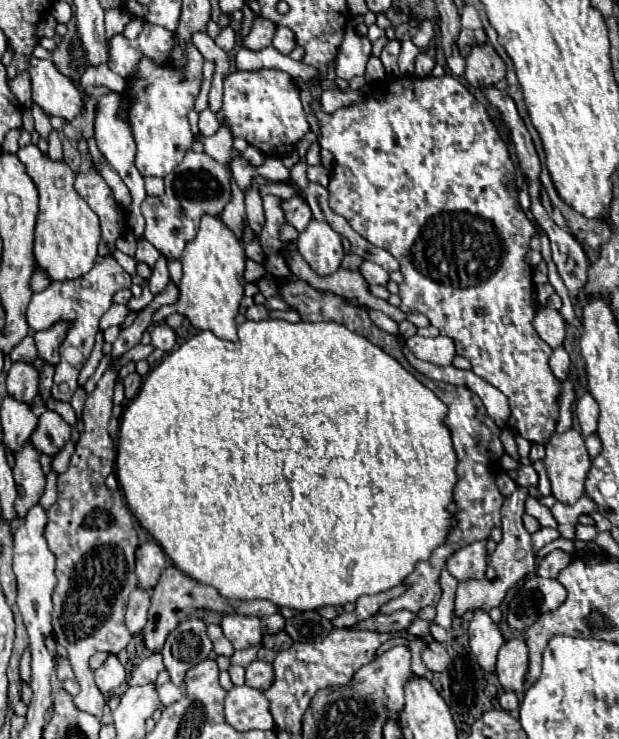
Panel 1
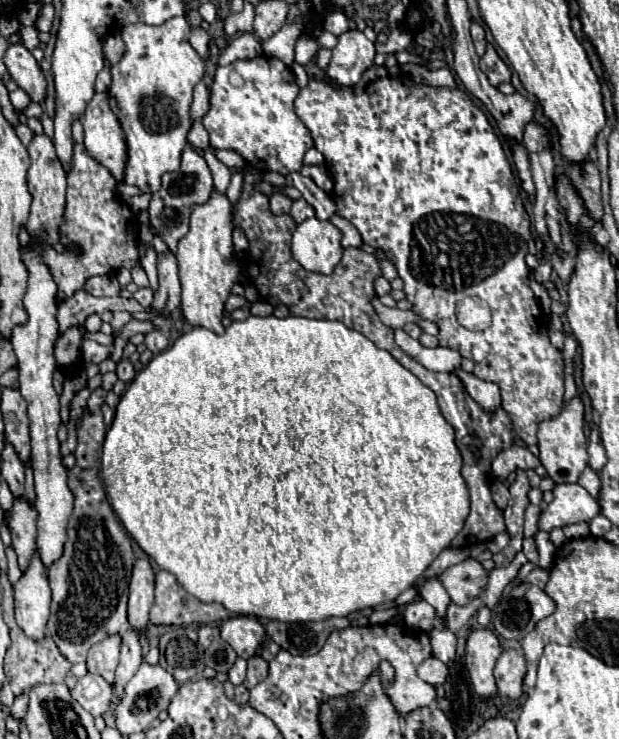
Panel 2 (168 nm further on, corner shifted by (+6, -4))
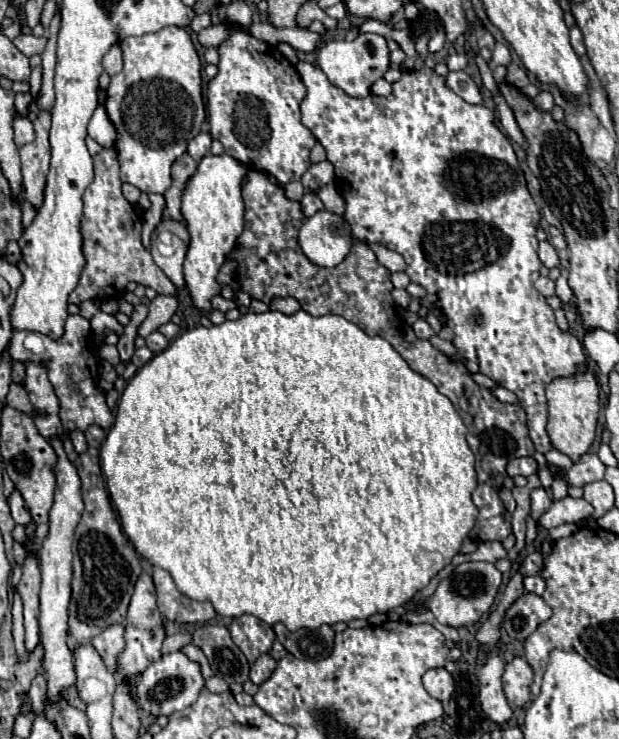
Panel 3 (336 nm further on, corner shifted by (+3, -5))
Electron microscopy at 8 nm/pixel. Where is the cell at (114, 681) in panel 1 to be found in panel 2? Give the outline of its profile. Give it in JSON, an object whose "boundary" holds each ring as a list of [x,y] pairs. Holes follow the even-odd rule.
{"boundary":[[[114,633],[106,637],[104,641],[90,647],[88,653],[88,671],[102,675],[108,683],[114,683],[114,671],[118,667],[118,655],[120,655],[120,635]]]}

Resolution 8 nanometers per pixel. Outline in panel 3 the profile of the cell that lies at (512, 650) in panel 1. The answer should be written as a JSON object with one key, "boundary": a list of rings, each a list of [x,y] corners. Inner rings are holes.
{"boundary":[[[513,658],[503,672],[503,692],[509,702],[525,706],[529,700],[529,686],[533,682],[533,670],[525,658]]]}

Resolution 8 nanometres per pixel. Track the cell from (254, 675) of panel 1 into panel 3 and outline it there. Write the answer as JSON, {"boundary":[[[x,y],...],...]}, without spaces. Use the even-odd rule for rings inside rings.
{"boundary":[[[261,654],[261,658],[257,658],[257,662],[251,666],[251,674],[249,674],[251,682],[259,686],[273,674],[275,666],[277,666],[277,662],[269,654]]]}

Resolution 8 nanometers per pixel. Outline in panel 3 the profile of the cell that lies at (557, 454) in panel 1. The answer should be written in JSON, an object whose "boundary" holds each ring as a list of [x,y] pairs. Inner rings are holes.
{"boundary":[[[593,372],[575,376],[575,378],[557,378],[547,386],[547,434],[551,446],[563,454],[569,454],[573,462],[579,462],[581,454],[589,450],[597,432],[599,418],[599,386]]]}

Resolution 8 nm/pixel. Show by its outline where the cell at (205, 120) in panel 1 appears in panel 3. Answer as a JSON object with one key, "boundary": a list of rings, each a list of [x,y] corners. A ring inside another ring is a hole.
{"boundary":[[[199,132],[191,142],[189,142],[189,148],[187,152],[195,158],[195,160],[201,160],[205,154],[209,154],[211,150],[211,136],[209,132]]]}

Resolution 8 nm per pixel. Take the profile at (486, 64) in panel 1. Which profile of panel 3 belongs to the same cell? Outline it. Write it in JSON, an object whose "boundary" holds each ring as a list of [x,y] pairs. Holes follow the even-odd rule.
{"boundary":[[[513,62],[507,64],[507,76],[505,76],[505,82],[511,84],[511,86],[515,86],[515,88],[523,88],[523,86],[529,84],[525,70],[519,68],[519,66],[513,64]]]}

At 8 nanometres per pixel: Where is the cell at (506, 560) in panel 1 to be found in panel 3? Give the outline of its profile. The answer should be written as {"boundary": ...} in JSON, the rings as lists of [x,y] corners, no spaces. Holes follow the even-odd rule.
{"boundary":[[[533,474],[533,476],[529,476],[527,478],[527,486],[523,486],[523,488],[513,488],[513,498],[515,498],[515,502],[517,502],[517,508],[515,508],[515,512],[513,512],[513,534],[515,534],[515,538],[517,538],[517,542],[515,542],[515,546],[507,552],[507,558],[509,560],[515,560],[517,556],[519,556],[519,552],[525,548],[525,518],[529,516],[529,510],[531,510],[531,490],[533,488],[537,488],[537,486],[541,486],[541,482],[539,482],[539,476],[537,474]]]}

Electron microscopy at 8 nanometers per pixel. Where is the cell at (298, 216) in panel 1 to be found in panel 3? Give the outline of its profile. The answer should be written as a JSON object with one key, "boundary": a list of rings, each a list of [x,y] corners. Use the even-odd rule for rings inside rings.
{"boundary":[[[305,194],[303,198],[301,198],[301,210],[303,210],[303,214],[309,218],[309,216],[313,216],[315,212],[319,212],[319,210],[323,210],[323,202],[319,200],[319,196],[317,194]]]}

